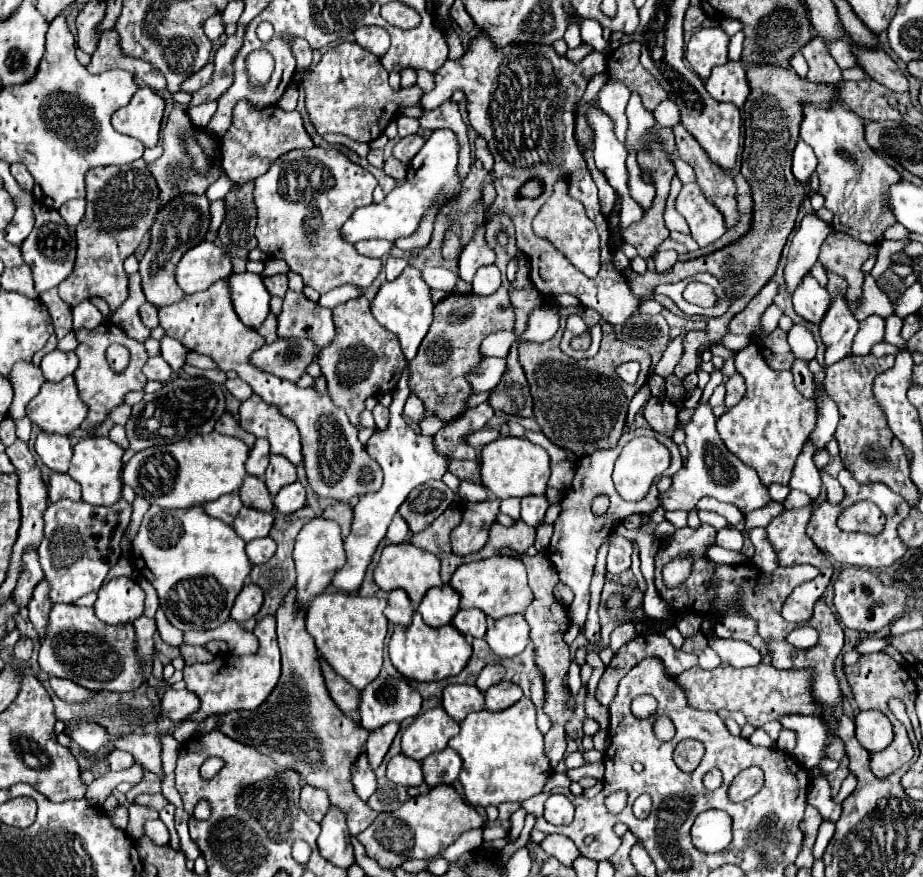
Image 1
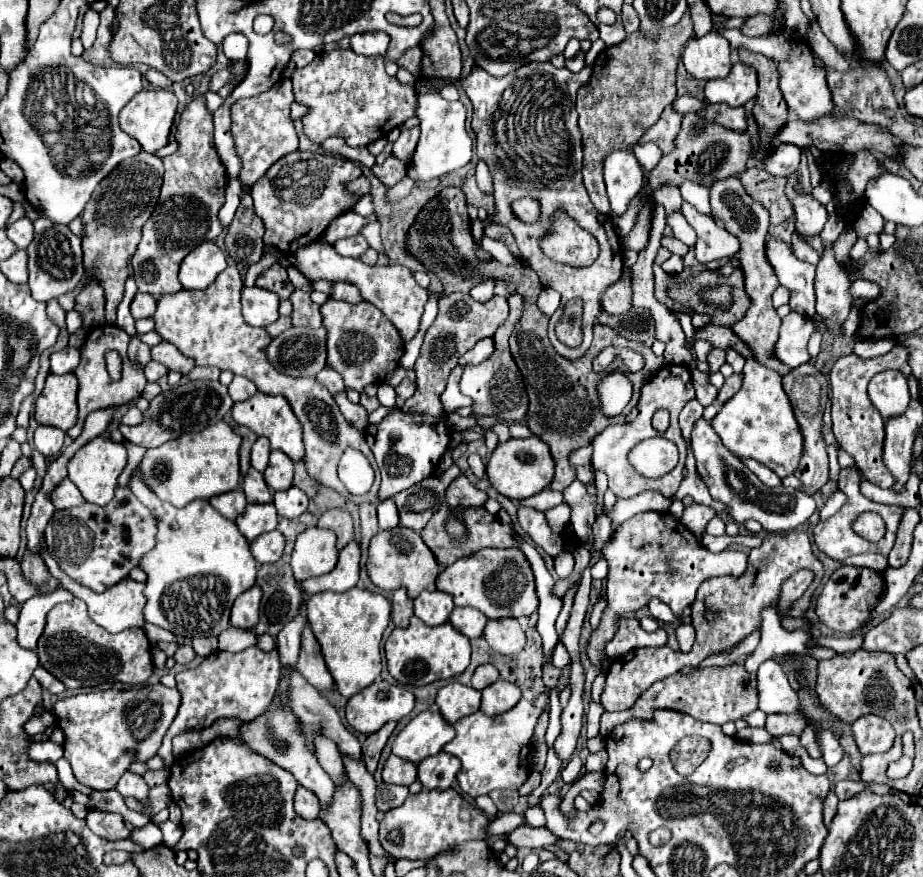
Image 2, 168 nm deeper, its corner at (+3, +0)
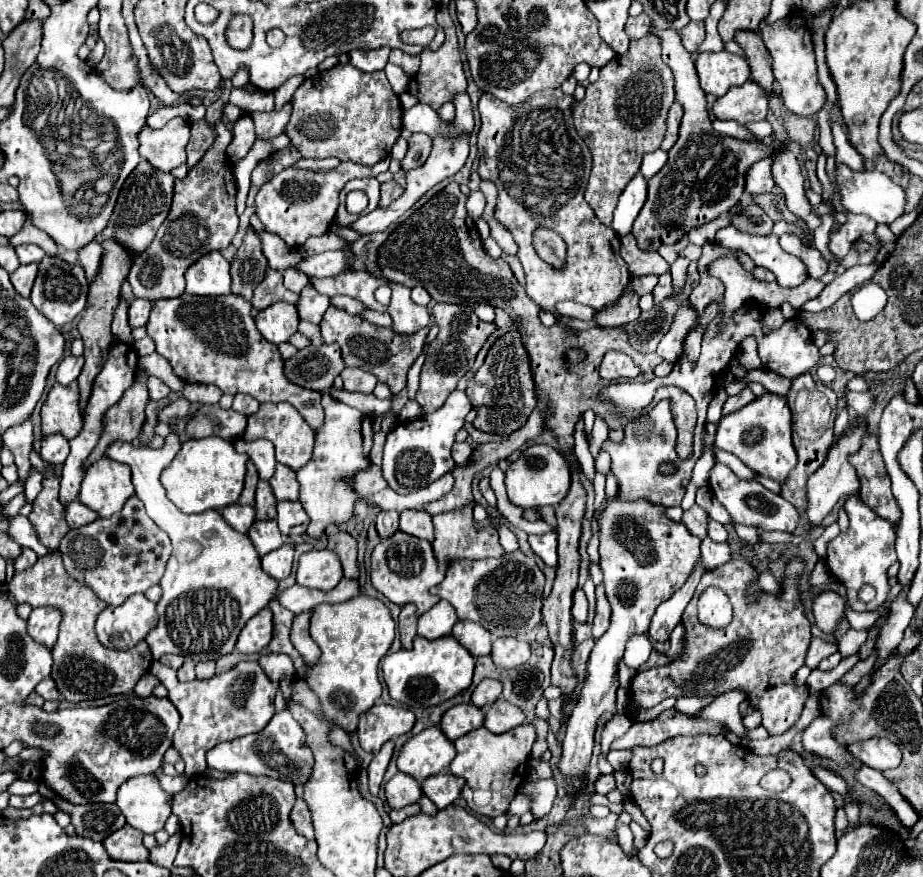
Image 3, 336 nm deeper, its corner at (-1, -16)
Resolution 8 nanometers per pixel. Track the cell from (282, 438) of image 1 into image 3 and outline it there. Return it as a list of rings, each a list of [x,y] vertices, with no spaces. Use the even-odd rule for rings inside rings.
[[[287,402],[261,404],[259,412],[253,414],[253,416],[249,416],[247,428],[243,432],[243,440],[259,440],[259,438],[265,438],[265,440],[273,442],[277,462],[289,466],[295,472],[299,468],[303,468],[311,460],[311,450],[313,450],[315,434],[309,428],[309,424],[303,420],[303,416],[291,404],[287,404]]]

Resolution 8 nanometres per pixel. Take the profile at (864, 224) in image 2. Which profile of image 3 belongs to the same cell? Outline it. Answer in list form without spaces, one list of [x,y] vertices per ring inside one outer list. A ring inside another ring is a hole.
[[[835,124],[835,126],[831,126],[831,130],[837,130],[837,132],[833,132],[833,142],[835,142],[835,148],[837,148],[835,162],[853,168],[853,172],[865,170],[865,162],[859,156],[859,152],[849,144],[849,138],[847,138],[845,128],[841,128],[841,126]]]

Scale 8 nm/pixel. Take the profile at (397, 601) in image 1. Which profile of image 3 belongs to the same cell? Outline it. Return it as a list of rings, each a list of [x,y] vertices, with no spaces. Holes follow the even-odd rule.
[[[405,604],[401,608],[401,614],[399,614],[399,634],[401,634],[403,648],[409,650],[413,646],[413,638],[417,634],[417,614],[415,614],[415,606],[413,604]]]

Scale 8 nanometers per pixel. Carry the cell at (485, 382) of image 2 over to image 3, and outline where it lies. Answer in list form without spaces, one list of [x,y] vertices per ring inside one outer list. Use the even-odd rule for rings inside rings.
[[[517,330],[503,334],[491,346],[485,364],[477,370],[465,392],[473,408],[477,410],[477,418],[473,420],[473,426],[477,430],[509,436],[521,426],[525,426],[525,420],[537,406],[537,400],[535,400],[535,386],[529,370],[529,356]]]

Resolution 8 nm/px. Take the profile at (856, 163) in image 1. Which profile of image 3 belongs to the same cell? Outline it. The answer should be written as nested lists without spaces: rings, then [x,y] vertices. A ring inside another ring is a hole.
[[[763,20],[761,22],[761,38],[773,58],[773,74],[775,74],[775,82],[779,84],[783,104],[797,116],[817,114],[827,102],[827,92],[819,84],[819,78],[817,78],[813,40],[811,40],[809,32],[803,32],[803,30],[793,32],[789,26],[785,26],[783,20],[775,22],[773,26],[767,26]]]

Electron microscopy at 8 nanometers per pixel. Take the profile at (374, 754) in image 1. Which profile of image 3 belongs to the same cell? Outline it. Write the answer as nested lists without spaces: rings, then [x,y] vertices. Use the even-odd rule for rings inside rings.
[[[395,740],[385,742],[385,746],[383,746],[379,752],[375,752],[375,756],[373,756],[373,760],[371,760],[369,768],[367,768],[367,772],[369,772],[369,790],[371,790],[371,794],[377,794],[377,792],[379,792],[383,774],[385,774],[385,770],[387,770],[387,764],[389,764],[391,756],[393,756],[393,746],[395,746]]]

